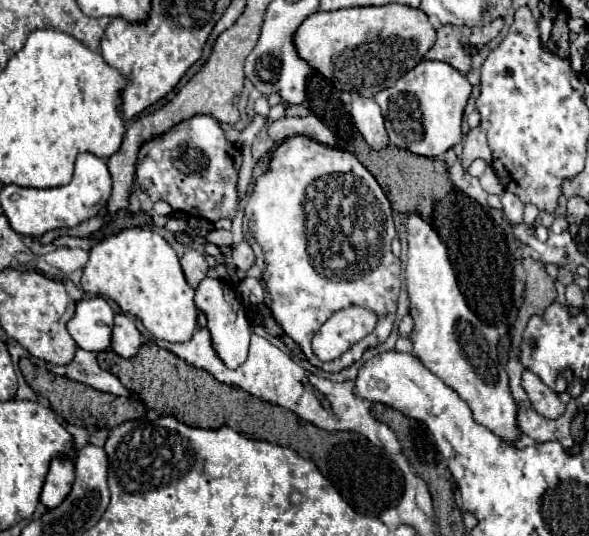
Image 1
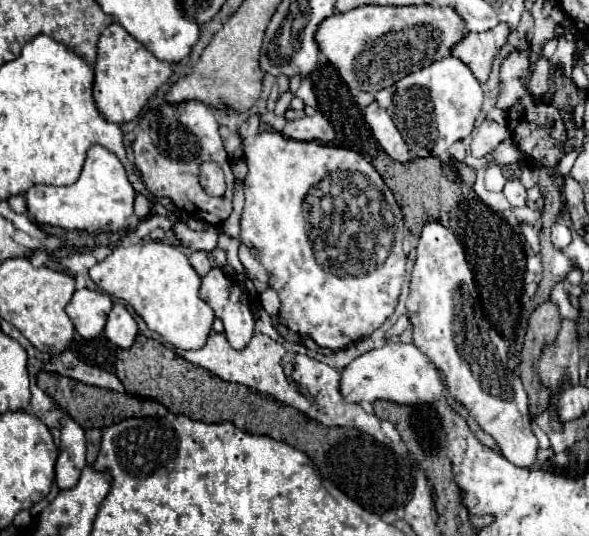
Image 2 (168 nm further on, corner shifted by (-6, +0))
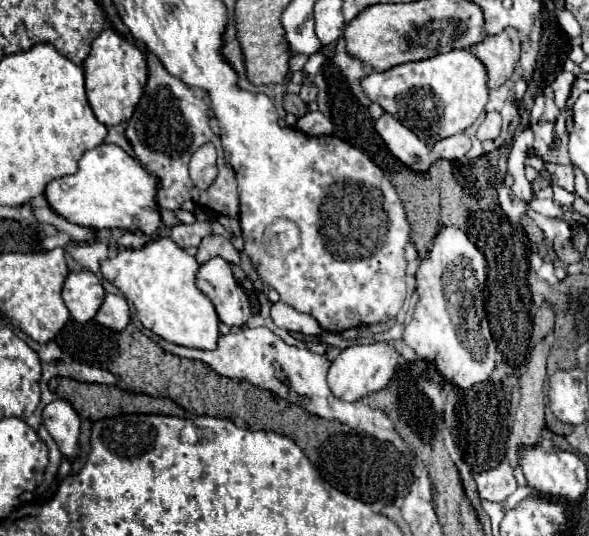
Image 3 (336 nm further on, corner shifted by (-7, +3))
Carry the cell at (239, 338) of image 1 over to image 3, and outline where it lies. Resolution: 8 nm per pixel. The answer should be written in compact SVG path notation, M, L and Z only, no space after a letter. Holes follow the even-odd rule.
M211 258L207 264L203 264L199 268L199 272L197 272L197 288L215 304L215 310L217 310L219 320L223 324L227 324L229 328L241 328L251 318L249 298L243 292L243 288L235 282L233 272L229 268L229 262L225 262L223 258Z

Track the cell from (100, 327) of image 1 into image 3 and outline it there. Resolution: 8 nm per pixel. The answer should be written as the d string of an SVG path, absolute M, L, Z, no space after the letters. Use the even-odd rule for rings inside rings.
M71 272L67 276L63 286L63 302L79 324L89 322L99 312L103 300L105 300L105 290L95 274Z

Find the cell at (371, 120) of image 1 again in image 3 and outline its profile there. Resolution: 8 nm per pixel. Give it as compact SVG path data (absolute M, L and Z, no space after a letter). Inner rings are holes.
M387 112L375 120L375 130L391 150L395 158L399 158L407 168L413 172L427 172L431 166L429 150L427 146L411 132L407 130L399 120L393 116L387 116Z

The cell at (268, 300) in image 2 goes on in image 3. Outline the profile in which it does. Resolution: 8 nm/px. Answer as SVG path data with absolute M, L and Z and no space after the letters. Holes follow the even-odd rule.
M275 302L271 306L271 318L273 318L275 326L291 330L291 332L301 332L301 334L309 334L309 336L319 336L323 332L321 326L315 322L315 318L311 318L309 314L295 312L285 302Z

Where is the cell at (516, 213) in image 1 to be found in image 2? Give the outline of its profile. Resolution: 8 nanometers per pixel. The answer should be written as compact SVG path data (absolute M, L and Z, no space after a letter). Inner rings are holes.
M510 179L504 185L504 195L514 207L524 207L526 205L526 187L518 179Z

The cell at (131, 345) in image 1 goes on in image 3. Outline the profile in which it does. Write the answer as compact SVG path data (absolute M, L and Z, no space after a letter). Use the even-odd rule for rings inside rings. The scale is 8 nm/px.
M107 294L105 302L101 304L95 320L115 332L121 332L127 328L129 320L131 320L131 312L129 312L129 304L123 296L117 294Z

